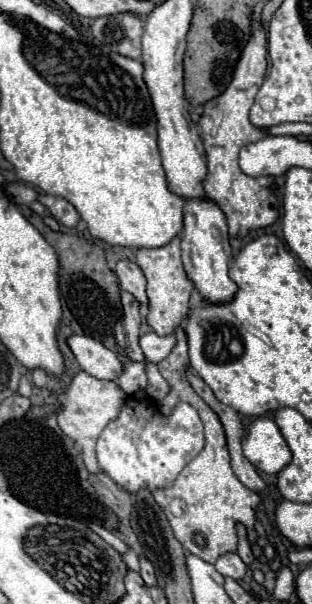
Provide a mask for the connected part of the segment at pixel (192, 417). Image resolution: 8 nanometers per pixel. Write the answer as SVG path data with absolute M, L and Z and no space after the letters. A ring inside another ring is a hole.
M129 399L115 421L111 421L97 439L97 459L101 469L123 489L135 493L143 487L161 489L175 483L181 469L203 449L203 423L199 413L179 403L169 417L163 417L145 401Z

